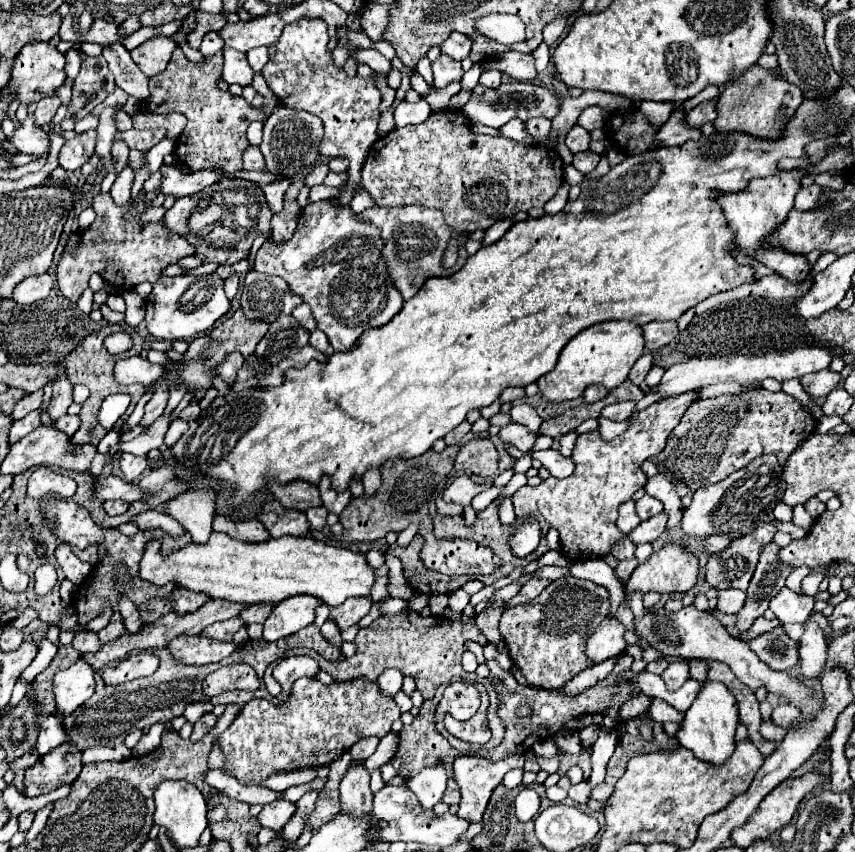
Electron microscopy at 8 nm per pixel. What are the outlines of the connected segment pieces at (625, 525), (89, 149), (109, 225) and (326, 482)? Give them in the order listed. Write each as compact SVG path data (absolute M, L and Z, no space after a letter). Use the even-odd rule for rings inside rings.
M628 500L620 506L620 516L618 516L618 528L624 536L628 536L628 532L632 532L632 528L636 528L636 524L640 524L640 518L634 510L634 502Z
M88 130L84 134L66 140L62 150L58 152L58 164L64 170L80 170L82 164L90 160L96 146L96 130Z
M140 192L136 198L136 216L128 220L126 214L132 208L132 202L128 202L126 208L120 208L114 204L110 194L98 194L92 200L92 208L96 210L96 220L88 228L82 228L78 232L80 240L76 248L70 250L66 246L56 264L58 288L70 302L74 304L78 302L82 292L88 288L88 280L94 272L100 274L102 280L110 286L132 290L132 286L142 284L142 282L154 284L166 266L178 264L180 258L196 254L196 248L184 236L176 232L168 232L164 220L148 222L148 224L140 220L142 212L148 210L150 206L152 202L146 200L144 192ZM126 222L136 222L136 224L126 226Z
M324 476L324 480L320 480L318 484L318 490L320 490L320 498L324 502L324 506L328 508L328 512L334 512L334 514L342 514L342 510L346 508L346 504L350 502L350 490L344 490L344 492L336 492L330 484L330 478Z

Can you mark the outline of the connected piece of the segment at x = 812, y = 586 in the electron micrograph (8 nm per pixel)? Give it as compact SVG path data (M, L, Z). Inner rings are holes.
M812 572L812 574L808 574L808 576L802 580L802 592L804 592L804 594L810 594L810 596L816 596L818 586L820 586L822 580L824 580L824 574L822 574L822 572Z

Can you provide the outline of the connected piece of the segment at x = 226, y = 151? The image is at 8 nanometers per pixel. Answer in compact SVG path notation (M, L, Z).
M180 48L174 50L168 68L150 78L152 98L142 104L148 112L180 112L188 118L184 134L176 140L176 154L182 164L192 172L204 168L222 168L224 172L236 172L242 168L242 154L250 146L246 140L246 128L250 122L258 119L266 121L263 105L253 108L240 96L234 98L230 92L218 88L222 76L222 52L206 56L202 64L190 62Z

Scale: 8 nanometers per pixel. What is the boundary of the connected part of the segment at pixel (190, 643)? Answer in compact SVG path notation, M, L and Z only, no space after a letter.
M202 634L194 636L176 636L168 642L168 650L174 654L176 660L182 660L186 664L210 664L220 662L222 658L230 656L236 646L232 642L220 642L206 638Z

